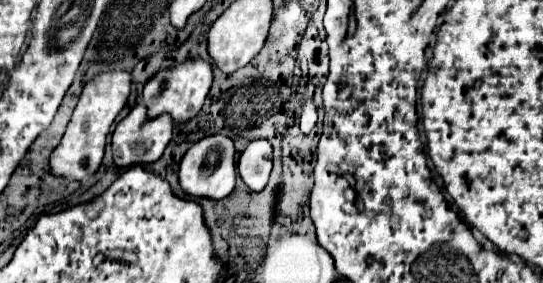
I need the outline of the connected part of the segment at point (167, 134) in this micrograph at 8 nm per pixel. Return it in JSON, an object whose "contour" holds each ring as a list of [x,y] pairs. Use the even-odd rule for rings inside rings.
{"contour":[[[137,103],[125,119],[121,119],[113,131],[113,159],[119,167],[131,167],[131,165],[149,165],[157,161],[167,143],[171,141],[173,133],[173,119],[169,113],[161,113],[159,117],[149,117],[143,103]]]}

